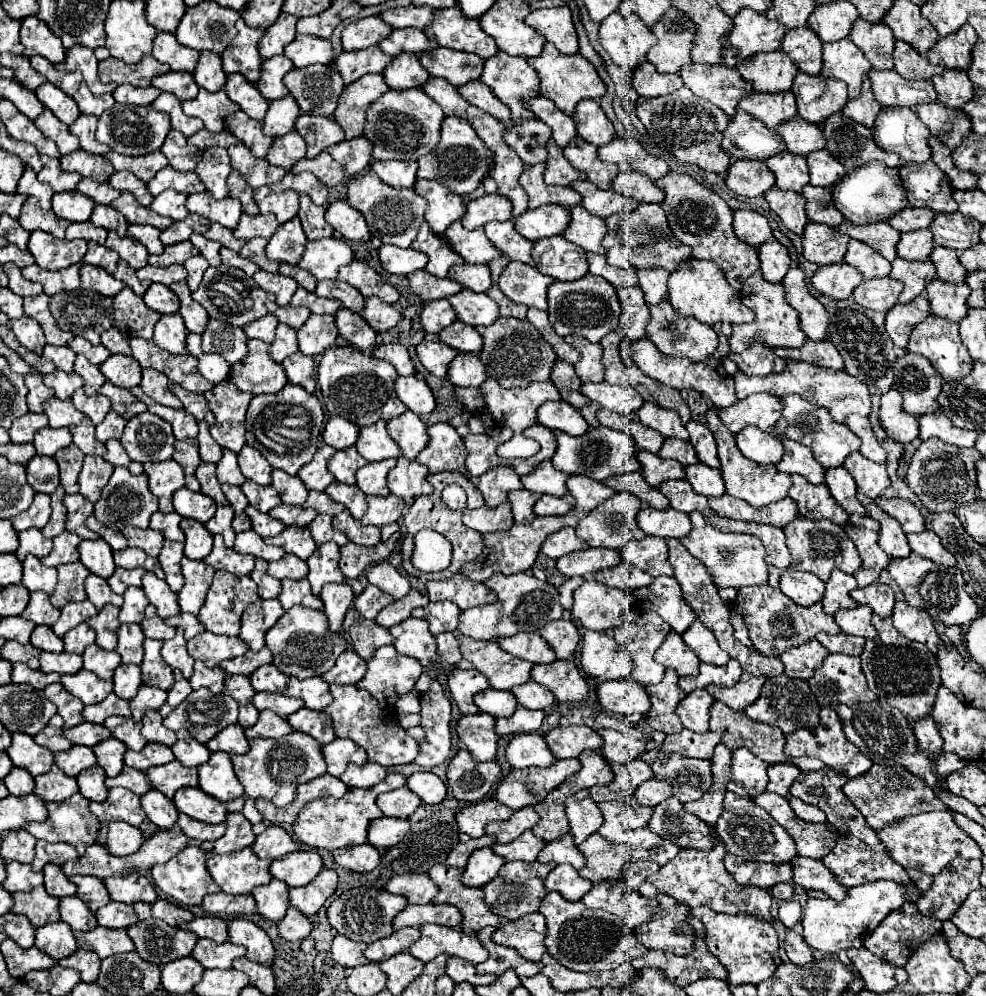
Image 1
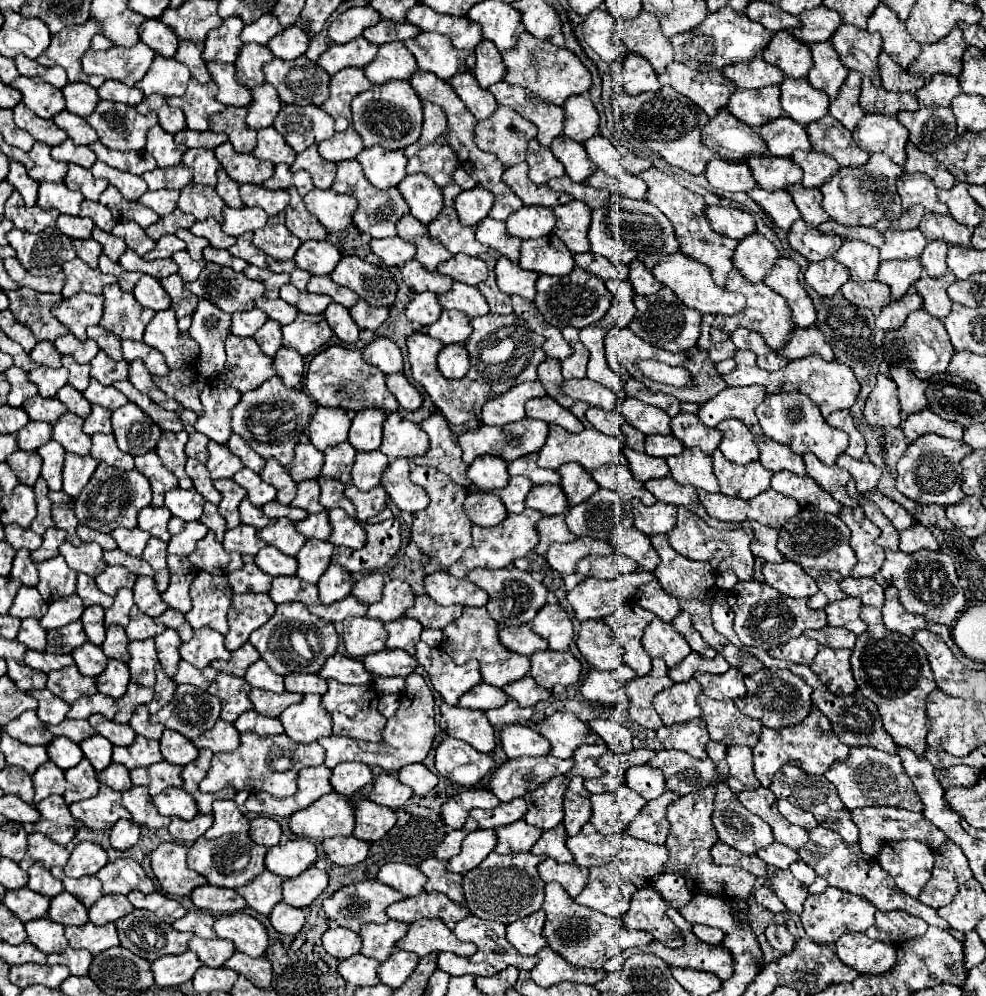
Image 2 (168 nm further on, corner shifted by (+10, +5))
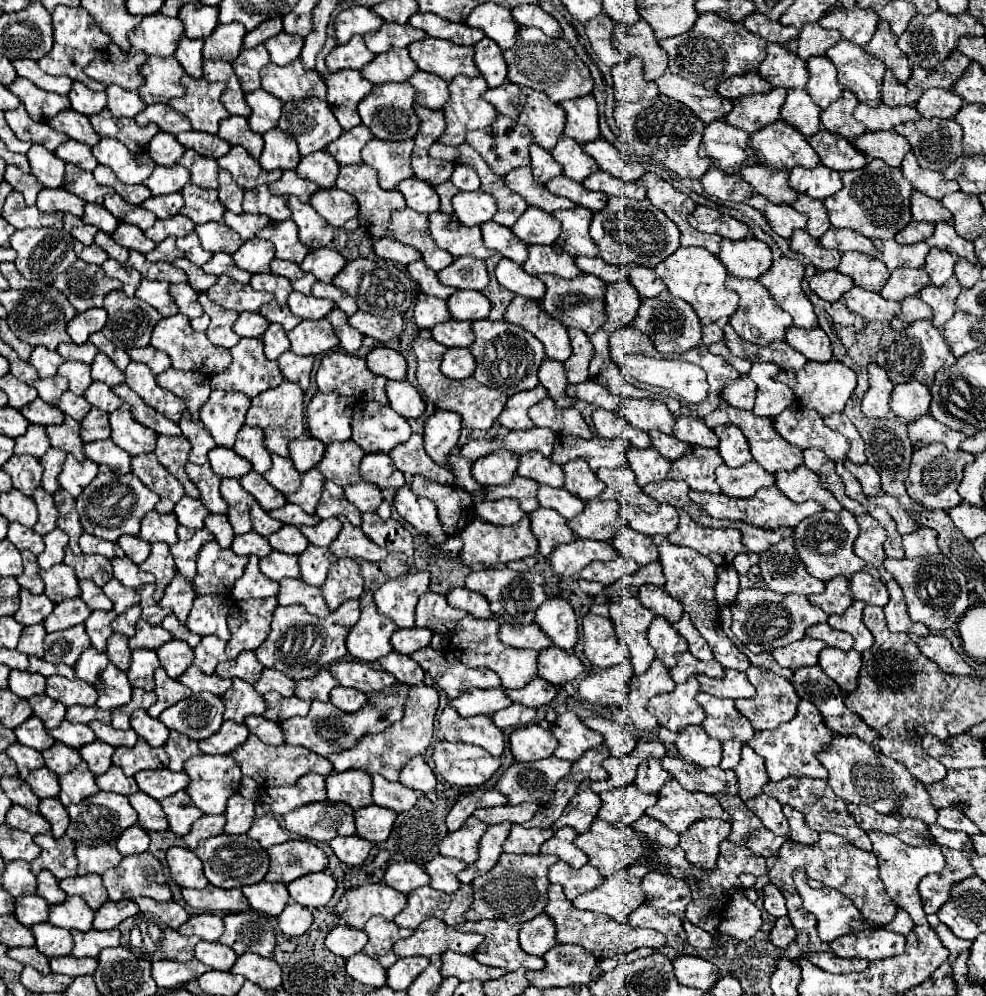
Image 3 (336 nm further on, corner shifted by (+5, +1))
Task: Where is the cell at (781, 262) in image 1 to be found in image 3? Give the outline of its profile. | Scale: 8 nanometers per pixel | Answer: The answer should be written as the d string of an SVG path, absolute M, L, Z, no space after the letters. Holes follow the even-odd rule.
M756 237L740 241L722 239L720 261L738 279L758 279L772 265L772 249Z

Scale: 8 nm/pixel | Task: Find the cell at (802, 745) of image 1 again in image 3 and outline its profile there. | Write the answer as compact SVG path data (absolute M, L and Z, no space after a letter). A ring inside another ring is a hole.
M800 701L798 713L792 721L788 721L786 725L780 725L774 731L756 731L756 737L752 737L752 741L748 741L748 745L760 757L764 757L766 773L768 773L770 781L782 781L786 777L802 777L802 775L816 777L816 779L828 779L824 765L818 761L818 753L824 751L832 739L834 739L834 735L824 725L824 719L822 719L820 711L816 709L816 705L810 701ZM796 745L812 745L812 749L808 751L808 747L796 747Z

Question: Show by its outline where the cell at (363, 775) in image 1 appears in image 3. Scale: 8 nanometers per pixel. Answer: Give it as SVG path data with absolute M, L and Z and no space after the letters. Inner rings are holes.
M360 769L332 773L326 779L326 791L330 801L340 801L352 809L360 809L372 803L372 777Z

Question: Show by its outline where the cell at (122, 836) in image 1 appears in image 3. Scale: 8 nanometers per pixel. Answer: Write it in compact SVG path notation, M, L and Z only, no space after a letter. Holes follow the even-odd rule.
M138 825L128 827L128 829L118 837L118 843L116 843L118 851L120 851L124 857L126 857L126 855L134 855L134 853L144 853L144 851L148 849L148 845L150 845L148 833L146 833L142 827L138 827Z

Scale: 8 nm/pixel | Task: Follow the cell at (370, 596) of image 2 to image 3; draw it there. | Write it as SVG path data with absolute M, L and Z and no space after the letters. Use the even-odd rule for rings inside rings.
M350 599L346 601L346 605L340 605L338 611L332 611L332 617L320 619L302 609L302 605L290 605L290 607L278 605L272 619L270 637L256 649L258 661L264 667L282 671L292 681L314 677L320 669L340 661L348 653L346 637L360 619L360 606L360 599Z

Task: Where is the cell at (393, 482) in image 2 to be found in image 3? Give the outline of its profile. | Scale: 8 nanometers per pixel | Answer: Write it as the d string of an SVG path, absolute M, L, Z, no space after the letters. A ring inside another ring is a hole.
M408 485L400 487L394 495L394 507L404 521L416 527L424 535L440 535L442 527L438 525L436 507L430 499L420 499L412 493Z

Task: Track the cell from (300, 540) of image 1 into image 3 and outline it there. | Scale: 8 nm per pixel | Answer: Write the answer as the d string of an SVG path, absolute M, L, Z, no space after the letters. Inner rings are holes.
M282 525L276 533L272 533L268 537L268 541L270 541L272 549L282 551L282 553L290 553L290 555L302 555L308 547L306 537L294 525Z

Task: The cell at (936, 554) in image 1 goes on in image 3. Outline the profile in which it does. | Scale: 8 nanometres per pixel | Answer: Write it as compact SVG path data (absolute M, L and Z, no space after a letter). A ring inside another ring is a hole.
M920 527L910 535L904 535L904 551L906 557L920 557L920 555L936 555L938 553L938 533L928 527Z

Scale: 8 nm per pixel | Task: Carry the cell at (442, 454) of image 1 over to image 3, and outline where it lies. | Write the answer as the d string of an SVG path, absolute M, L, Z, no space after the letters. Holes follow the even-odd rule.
M436 411L426 421L426 427L424 427L426 453L434 459L434 463L438 463L440 467L446 467L448 471L452 471L448 457L458 443L460 429L462 429L462 419L450 411Z

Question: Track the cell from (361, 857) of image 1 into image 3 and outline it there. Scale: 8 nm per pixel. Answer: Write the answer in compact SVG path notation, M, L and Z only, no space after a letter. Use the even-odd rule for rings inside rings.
M350 835L350 837L334 837L330 841L330 847L334 851L334 855L346 863L346 865L362 865L372 849L372 843L358 837L358 835Z

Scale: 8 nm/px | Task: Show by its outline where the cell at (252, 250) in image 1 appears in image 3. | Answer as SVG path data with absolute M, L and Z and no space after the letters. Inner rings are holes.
M252 237L232 257L238 267L250 273L270 273L270 261L274 259L274 245L270 245L270 241Z

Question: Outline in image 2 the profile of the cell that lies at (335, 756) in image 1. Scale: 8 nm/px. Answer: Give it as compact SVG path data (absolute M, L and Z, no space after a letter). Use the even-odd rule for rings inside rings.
M417 673L405 677L407 685L401 691L401 705L393 717L387 719L385 729L381 731L381 745L373 745L369 741L357 741L357 739L347 739L347 737L323 737L319 739L319 745L327 751L325 765L333 769L339 763L345 761L363 761L369 767L381 767L383 771L399 771L403 765L423 761L433 745L435 737L435 703L433 703L433 693L427 687L425 679Z

